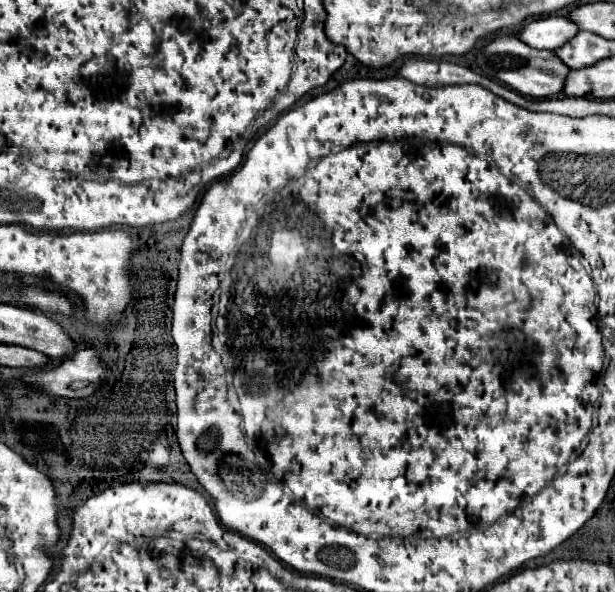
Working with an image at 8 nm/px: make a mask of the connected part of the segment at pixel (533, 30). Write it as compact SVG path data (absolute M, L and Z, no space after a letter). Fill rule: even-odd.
M548 16L526 24L516 36L532 48L556 50L564 46L564 42L568 42L572 36L576 36L576 32L576 24L572 24L568 18Z

